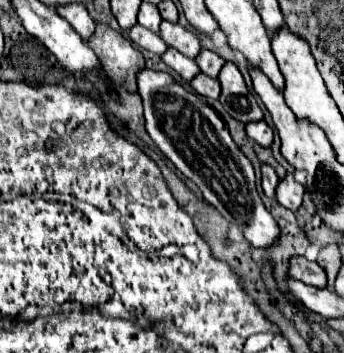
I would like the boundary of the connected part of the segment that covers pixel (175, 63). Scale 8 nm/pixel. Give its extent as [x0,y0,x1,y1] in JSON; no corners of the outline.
[162,48,200,82]

